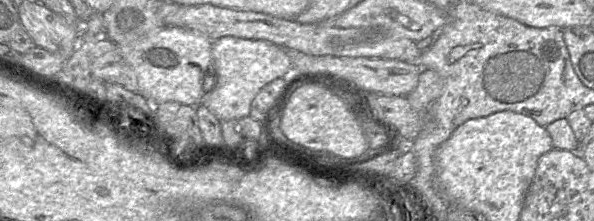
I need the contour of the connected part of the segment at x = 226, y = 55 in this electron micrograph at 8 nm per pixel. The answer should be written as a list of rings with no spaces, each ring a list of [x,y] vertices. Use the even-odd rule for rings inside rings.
[[[225,36],[212,42],[213,76],[204,80],[204,99],[201,105],[207,107],[217,119],[237,120],[250,115],[251,104],[258,92],[278,78],[286,78],[292,73],[292,53],[288,50],[262,40],[249,40]]]

